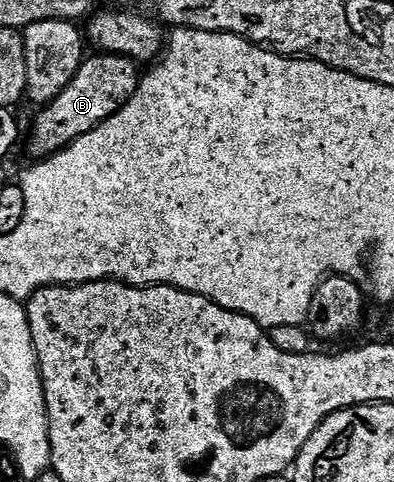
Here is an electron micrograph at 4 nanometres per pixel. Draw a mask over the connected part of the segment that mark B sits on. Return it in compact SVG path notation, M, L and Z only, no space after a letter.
M109 54L87 55L76 70L72 82L60 90L60 94L51 104L45 105L30 128L30 137L26 140L26 152L35 161L47 160L60 150L67 148L76 138L84 138L96 126L100 126L112 114L133 98L140 83L139 61L127 56Z

